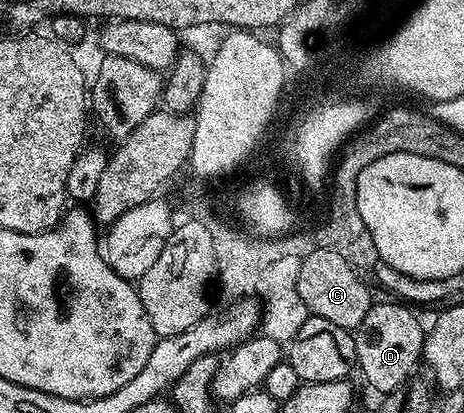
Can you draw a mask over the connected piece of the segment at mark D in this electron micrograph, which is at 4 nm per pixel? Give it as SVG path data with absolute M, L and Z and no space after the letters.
M375 302L363 322L353 332L357 368L361 376L380 394L394 392L399 385L414 375L413 372L423 360L425 350L426 329L421 329L421 320L412 312L412 307L401 302L381 304Z

